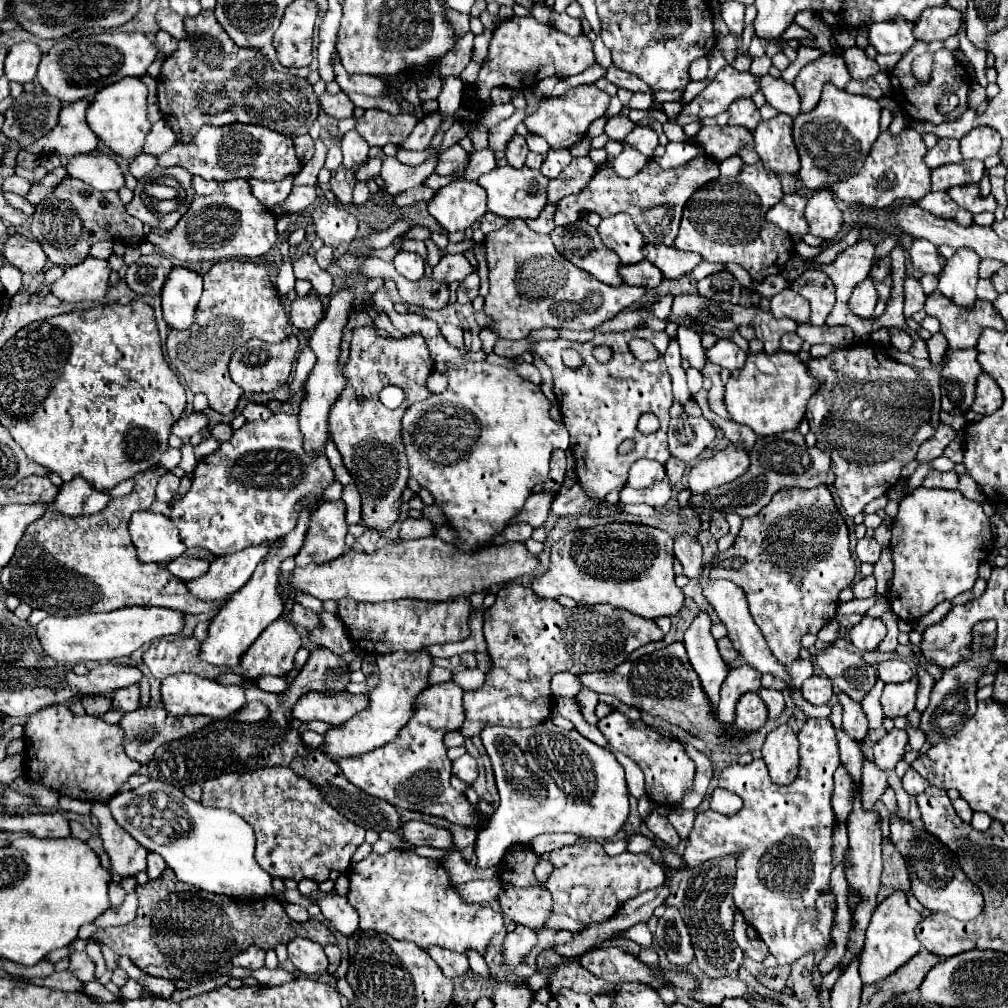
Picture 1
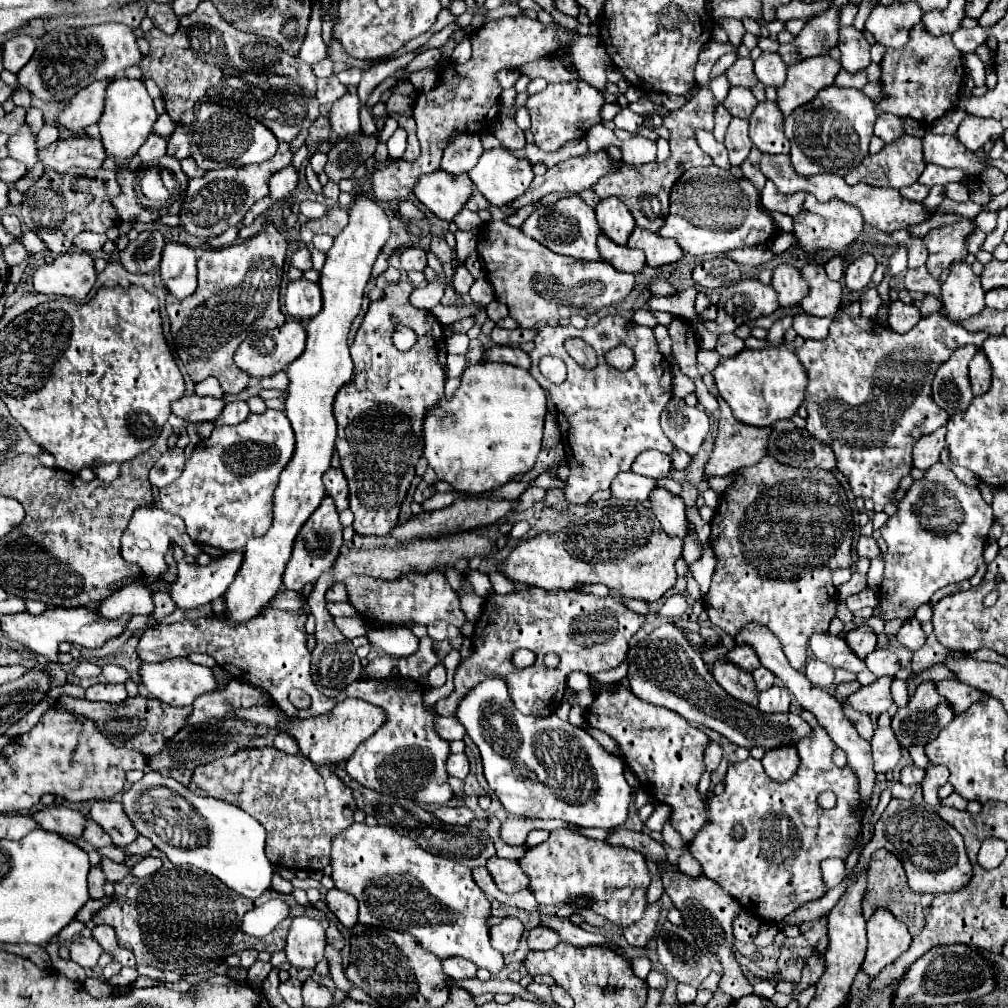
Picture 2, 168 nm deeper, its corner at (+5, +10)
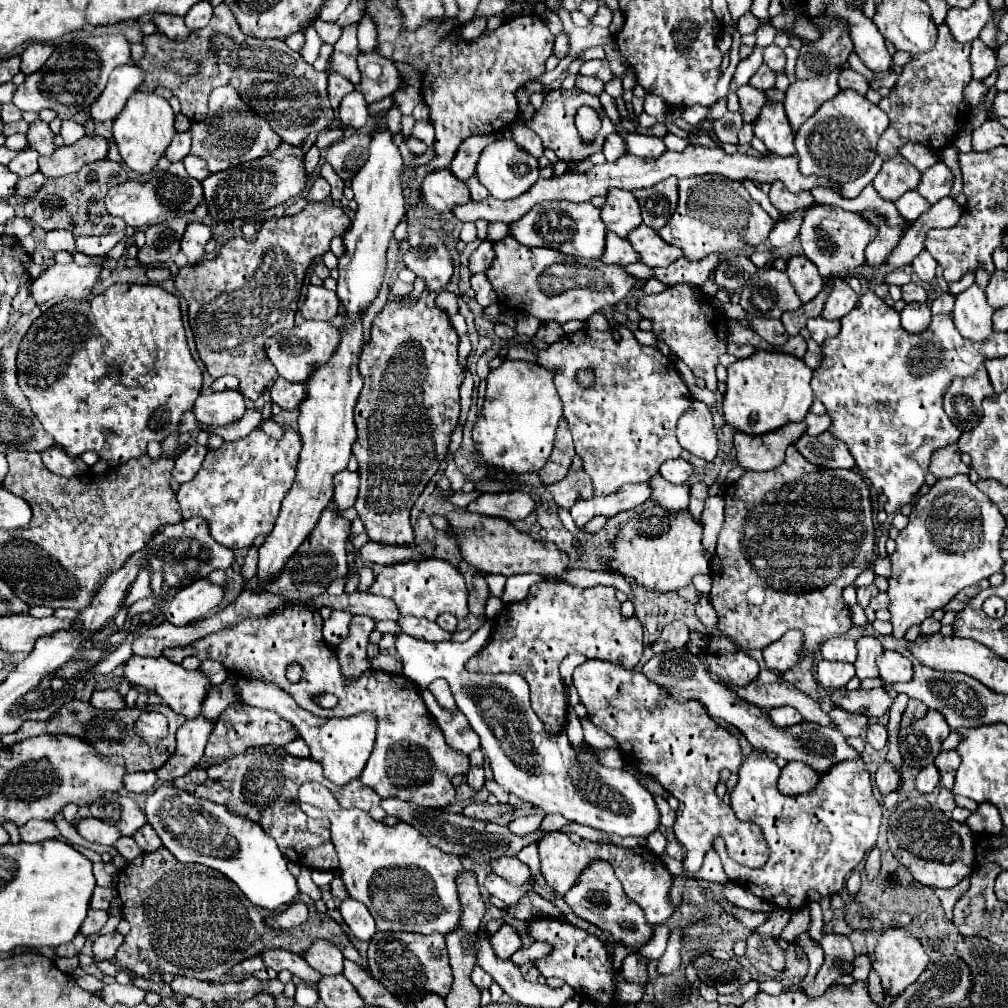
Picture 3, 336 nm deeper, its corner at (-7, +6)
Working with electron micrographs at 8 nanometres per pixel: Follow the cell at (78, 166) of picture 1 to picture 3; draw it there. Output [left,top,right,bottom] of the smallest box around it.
[40,135,108,177]

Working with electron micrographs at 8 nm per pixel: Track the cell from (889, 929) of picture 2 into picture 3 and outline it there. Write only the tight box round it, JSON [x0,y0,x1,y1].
[874,927,926,997]

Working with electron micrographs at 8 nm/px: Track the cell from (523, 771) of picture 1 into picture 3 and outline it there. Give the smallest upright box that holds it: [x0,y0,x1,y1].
[396,619,660,837]

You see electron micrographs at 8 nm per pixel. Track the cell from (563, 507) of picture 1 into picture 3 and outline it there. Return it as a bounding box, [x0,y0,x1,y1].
[466,491,536,521]

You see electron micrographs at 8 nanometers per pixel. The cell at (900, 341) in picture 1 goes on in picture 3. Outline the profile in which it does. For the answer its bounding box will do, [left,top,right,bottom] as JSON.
[902,303,932,333]

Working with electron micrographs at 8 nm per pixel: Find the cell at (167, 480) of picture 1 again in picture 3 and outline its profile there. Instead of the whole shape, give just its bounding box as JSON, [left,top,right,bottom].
[172,445,208,483]

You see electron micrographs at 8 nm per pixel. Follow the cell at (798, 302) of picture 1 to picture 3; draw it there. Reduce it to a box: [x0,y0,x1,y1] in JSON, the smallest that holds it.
[786,255,824,303]

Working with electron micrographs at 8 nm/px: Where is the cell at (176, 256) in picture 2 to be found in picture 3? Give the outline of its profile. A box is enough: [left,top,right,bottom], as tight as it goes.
[182,219,212,263]

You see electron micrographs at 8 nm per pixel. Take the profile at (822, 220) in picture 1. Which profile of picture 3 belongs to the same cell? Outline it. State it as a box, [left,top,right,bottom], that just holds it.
[800,205,874,279]

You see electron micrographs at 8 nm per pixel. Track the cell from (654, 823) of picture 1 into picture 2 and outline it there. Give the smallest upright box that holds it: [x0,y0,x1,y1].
[662,821,686,849]

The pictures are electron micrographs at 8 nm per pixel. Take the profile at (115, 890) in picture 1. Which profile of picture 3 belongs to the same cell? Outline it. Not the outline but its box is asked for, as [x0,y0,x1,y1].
[90,887,116,911]

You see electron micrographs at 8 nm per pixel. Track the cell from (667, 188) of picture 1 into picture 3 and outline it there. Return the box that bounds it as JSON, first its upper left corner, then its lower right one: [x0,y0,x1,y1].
[634,177,678,231]

